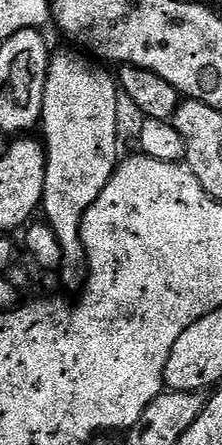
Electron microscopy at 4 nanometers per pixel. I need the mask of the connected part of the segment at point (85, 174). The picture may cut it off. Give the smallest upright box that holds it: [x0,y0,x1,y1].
[41,50,121,293]

